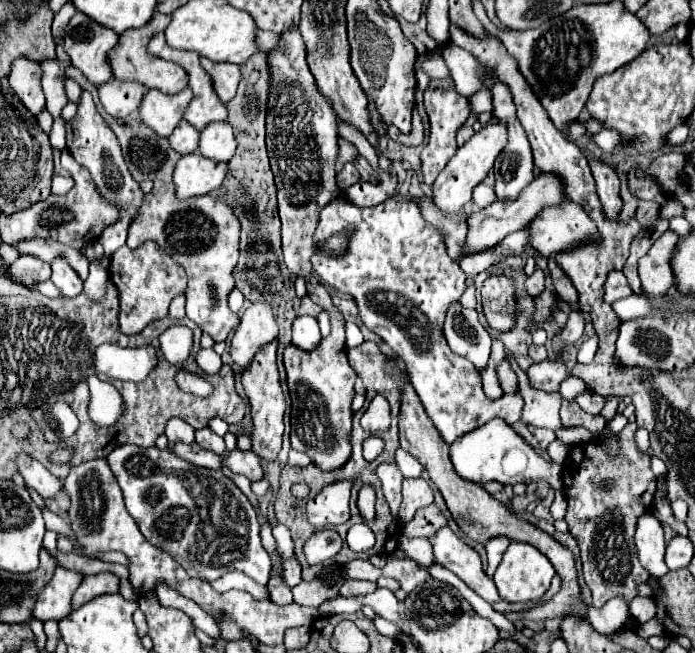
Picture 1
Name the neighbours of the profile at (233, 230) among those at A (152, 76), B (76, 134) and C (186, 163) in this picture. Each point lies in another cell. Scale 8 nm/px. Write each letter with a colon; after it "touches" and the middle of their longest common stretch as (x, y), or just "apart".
A: apart
B: touches (133, 218)
C: touches (185, 198)

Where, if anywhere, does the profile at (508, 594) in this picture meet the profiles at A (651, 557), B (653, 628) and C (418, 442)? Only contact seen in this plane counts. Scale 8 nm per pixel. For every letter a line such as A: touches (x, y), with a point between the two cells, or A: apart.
A: apart
B: apart
C: touches (538, 550)

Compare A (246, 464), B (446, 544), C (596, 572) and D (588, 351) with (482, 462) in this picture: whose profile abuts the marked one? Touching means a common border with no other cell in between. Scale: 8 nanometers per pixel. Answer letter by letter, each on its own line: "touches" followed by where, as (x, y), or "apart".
A: apart
B: apart
C: touches (561, 476)
D: apart

